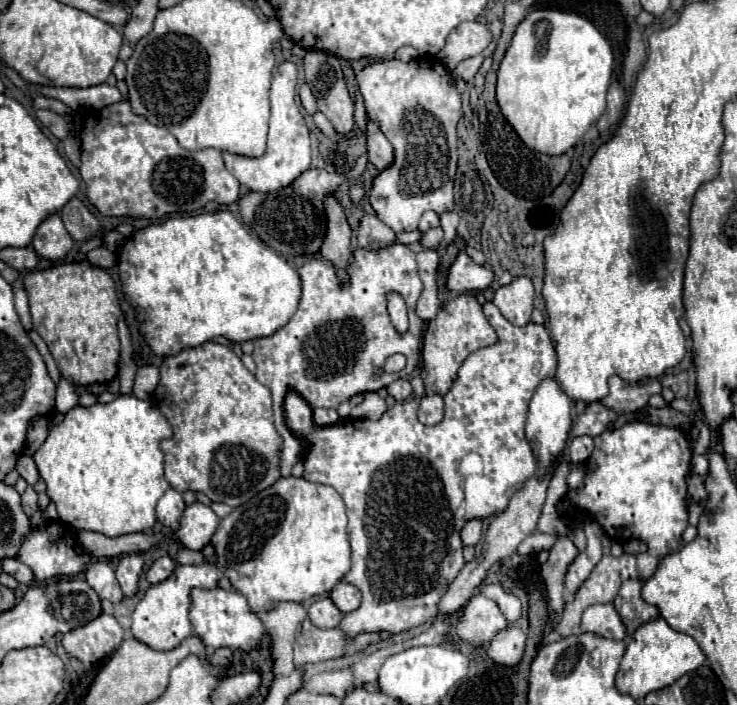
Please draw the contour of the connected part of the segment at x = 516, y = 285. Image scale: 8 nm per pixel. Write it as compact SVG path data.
M515 278L507 286L499 286L493 304L501 310L501 314L515 326L523 326L531 320L533 312L533 284L529 278Z

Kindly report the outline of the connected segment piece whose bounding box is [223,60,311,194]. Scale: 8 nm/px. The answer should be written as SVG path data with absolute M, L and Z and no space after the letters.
M285 60L277 66L271 84L271 120L269 120L269 138L267 152L261 158L245 158L237 154L223 154L227 170L249 190L253 192L273 192L289 186L295 178L299 178L311 166L311 144L309 144L309 128L299 112L295 102L295 86L297 86L297 64Z

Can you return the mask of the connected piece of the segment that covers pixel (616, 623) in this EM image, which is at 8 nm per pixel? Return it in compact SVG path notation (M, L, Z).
M595 604L589 606L583 612L581 620L581 630L583 632L593 632L611 640L625 640L625 624L621 622L621 616L617 614L613 604Z

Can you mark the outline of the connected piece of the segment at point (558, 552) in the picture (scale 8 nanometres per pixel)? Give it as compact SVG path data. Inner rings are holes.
M559 538L549 550L549 560L541 564L541 578L545 582L548 594L548 607L555 612L555 622L559 622L563 612L563 584L569 564L577 558L579 550L569 538Z

